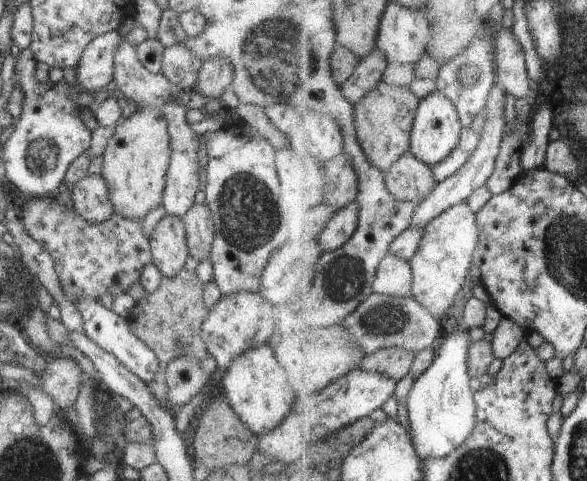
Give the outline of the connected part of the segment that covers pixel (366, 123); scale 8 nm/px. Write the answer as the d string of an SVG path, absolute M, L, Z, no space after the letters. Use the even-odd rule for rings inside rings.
M382 81L372 93L356 103L356 125L369 160L388 173L408 151L413 143L414 123L421 106L421 99L410 88Z

